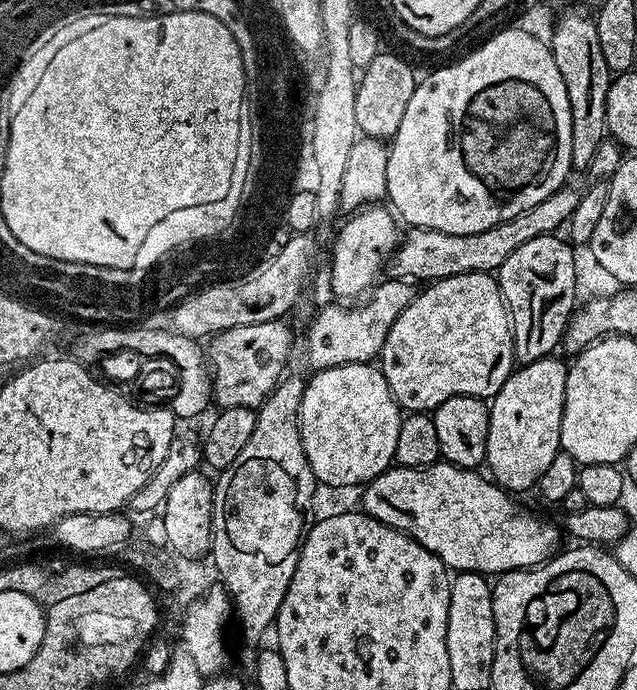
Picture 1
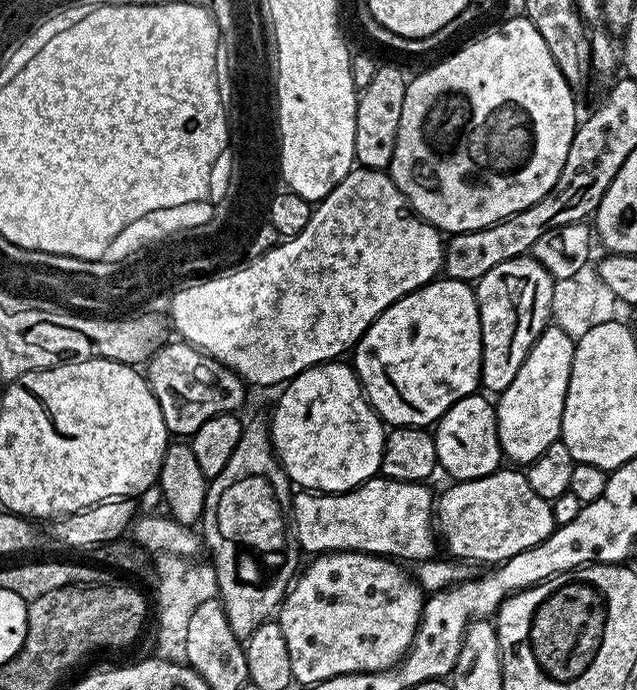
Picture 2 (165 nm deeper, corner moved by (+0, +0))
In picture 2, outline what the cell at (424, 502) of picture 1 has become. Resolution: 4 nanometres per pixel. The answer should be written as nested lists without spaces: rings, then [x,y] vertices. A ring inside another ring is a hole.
[[[383,474],[360,484],[349,492],[317,494],[311,490],[300,490],[292,497],[290,505],[290,528],[296,543],[305,553],[326,552],[371,552],[373,556],[386,556],[397,561],[419,562],[437,555],[438,532],[434,527],[434,492],[424,482],[398,482]]]

